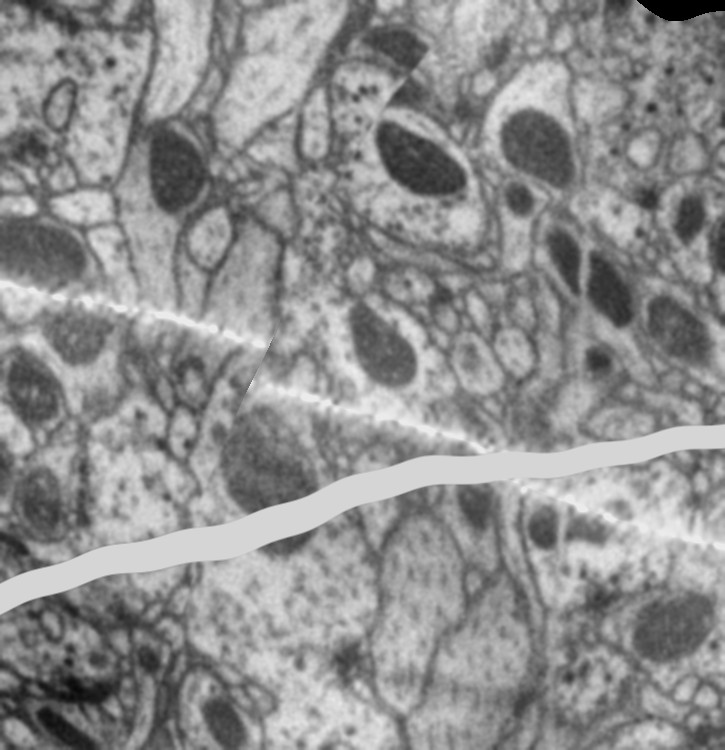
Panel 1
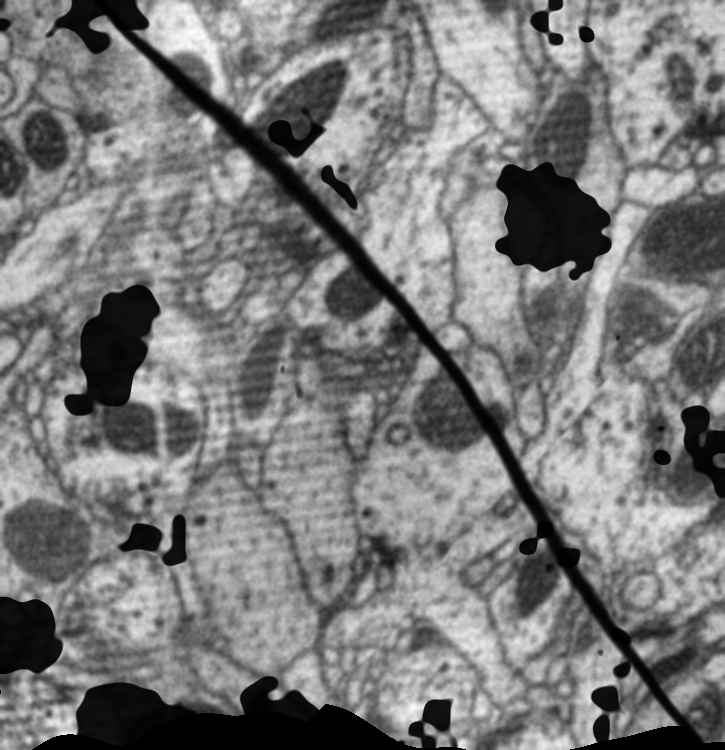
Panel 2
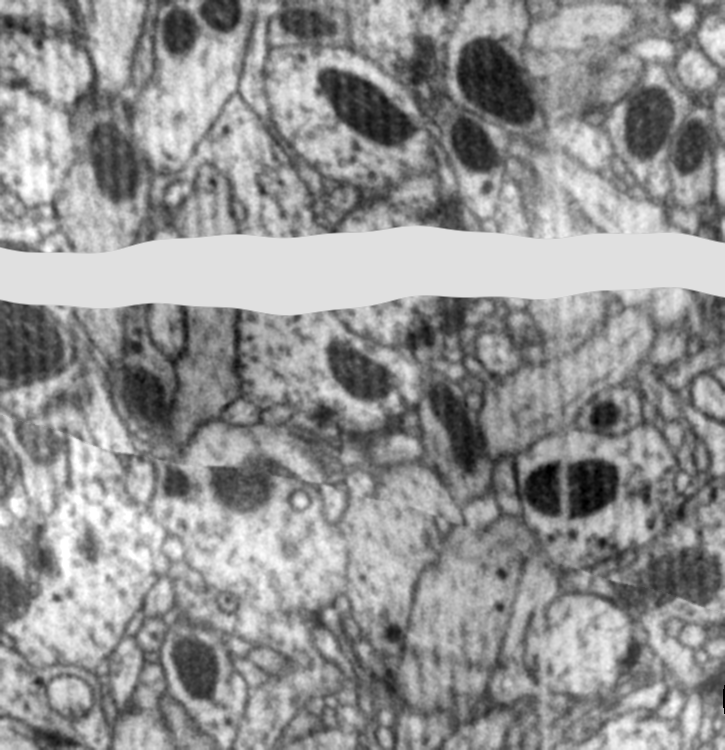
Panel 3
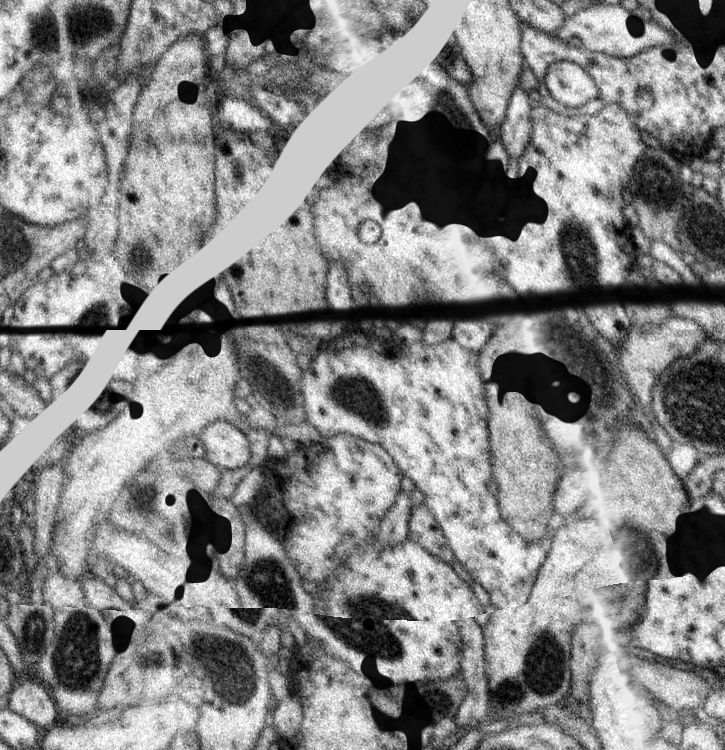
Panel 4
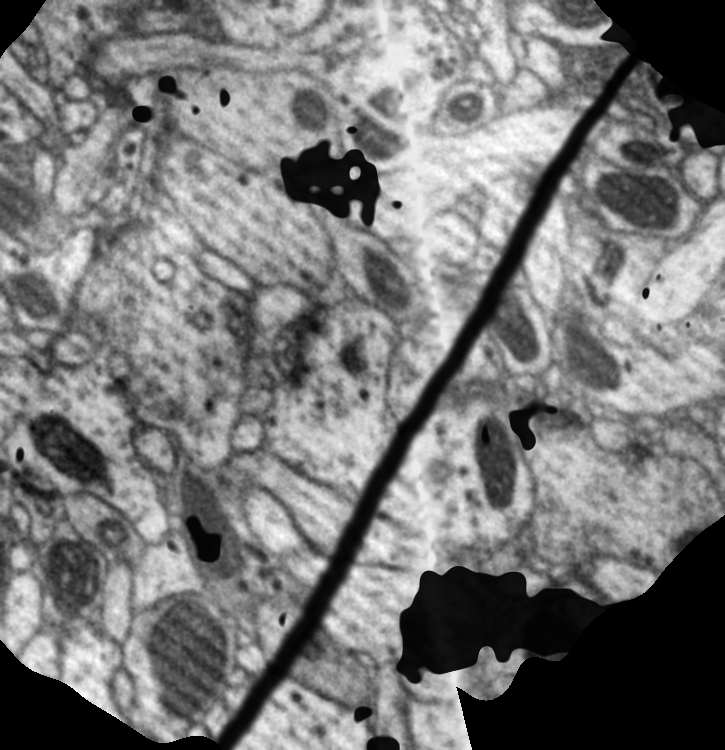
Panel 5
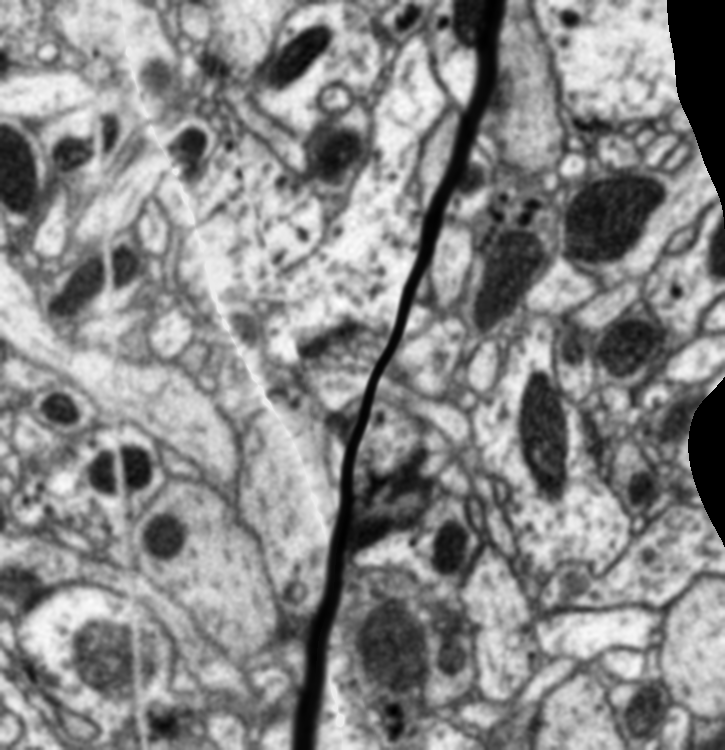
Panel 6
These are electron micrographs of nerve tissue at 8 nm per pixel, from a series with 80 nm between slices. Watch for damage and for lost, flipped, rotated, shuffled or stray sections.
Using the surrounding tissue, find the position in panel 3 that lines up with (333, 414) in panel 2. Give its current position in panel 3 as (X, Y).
(394, 485)

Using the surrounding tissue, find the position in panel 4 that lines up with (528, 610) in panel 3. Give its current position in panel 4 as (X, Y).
(103, 197)

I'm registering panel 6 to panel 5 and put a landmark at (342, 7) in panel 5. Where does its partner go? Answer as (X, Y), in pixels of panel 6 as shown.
(60, 579)

